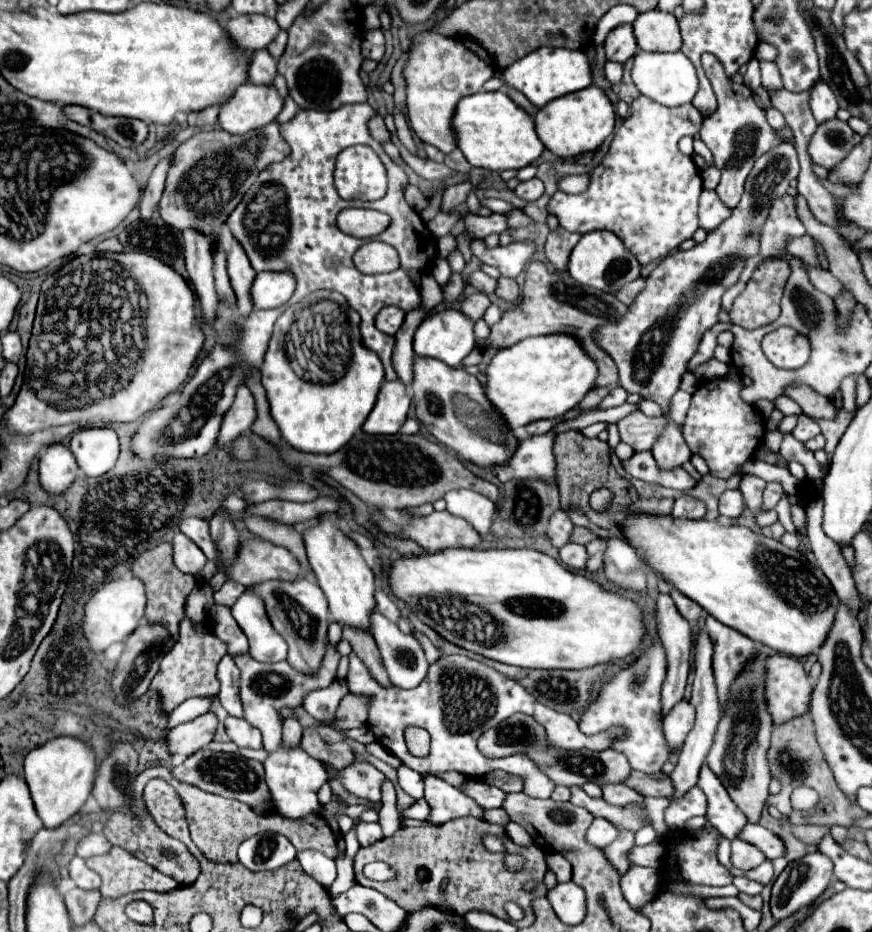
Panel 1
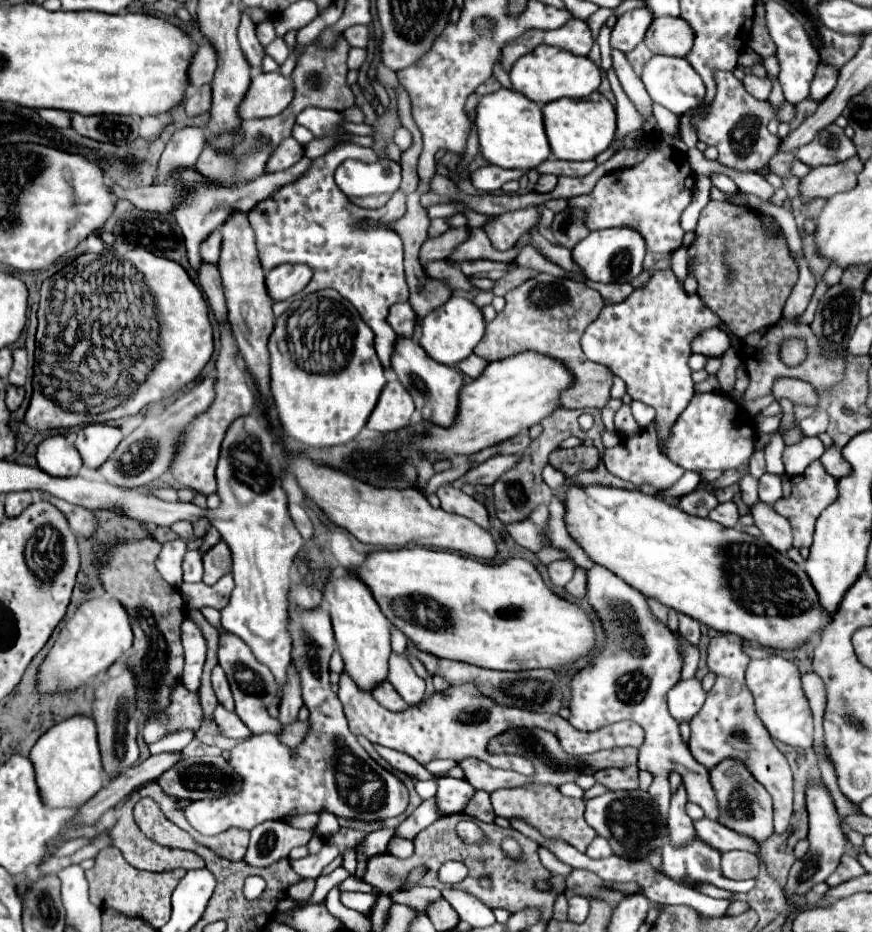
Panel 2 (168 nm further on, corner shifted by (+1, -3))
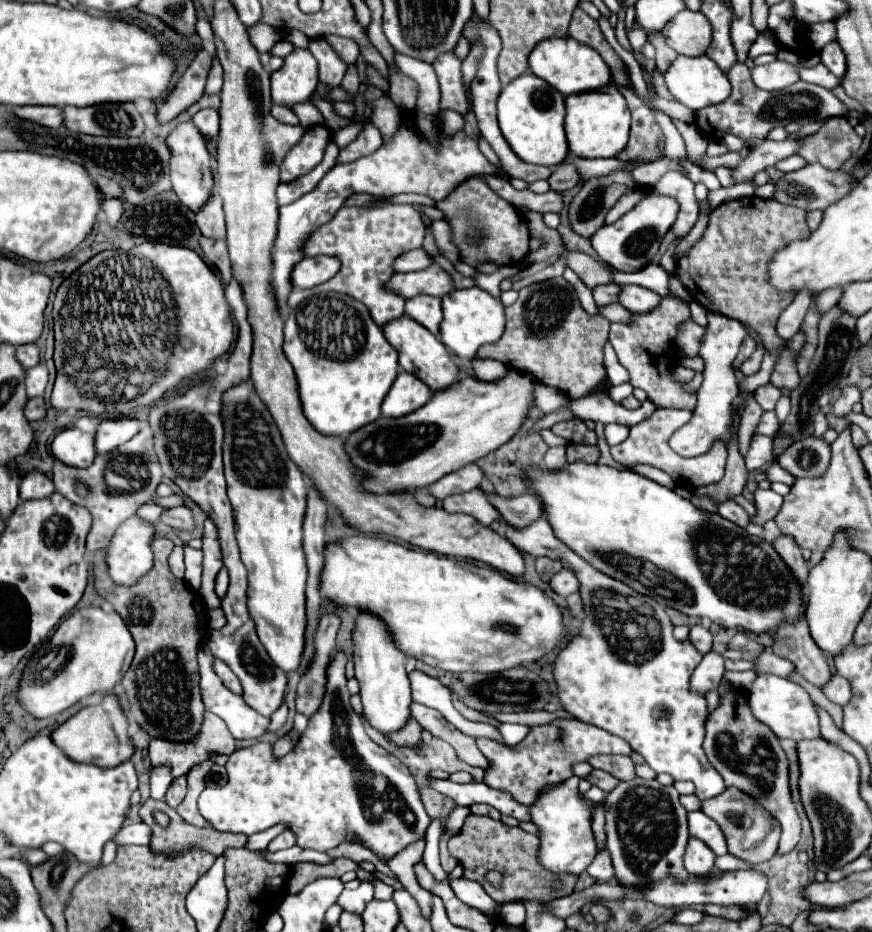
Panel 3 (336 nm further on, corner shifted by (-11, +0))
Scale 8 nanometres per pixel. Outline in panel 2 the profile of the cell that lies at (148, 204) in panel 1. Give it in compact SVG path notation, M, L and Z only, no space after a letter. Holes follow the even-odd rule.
M181 127L173 133L159 161L159 183L169 181L179 169L193 167L205 147L205 131L201 127Z

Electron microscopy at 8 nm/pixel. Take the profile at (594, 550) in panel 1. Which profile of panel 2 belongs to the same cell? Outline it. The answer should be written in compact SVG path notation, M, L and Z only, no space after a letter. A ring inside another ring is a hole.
M581 569L575 571L573 579L565 585L565 591L567 591L571 597L575 597L577 601L581 601L581 599L585 597L585 573L583 573Z

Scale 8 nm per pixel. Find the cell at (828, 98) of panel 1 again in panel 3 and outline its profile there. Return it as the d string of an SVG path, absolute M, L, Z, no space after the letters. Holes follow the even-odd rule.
M829 42L827 46L823 46L819 56L821 56L821 64L831 74L835 74L839 80L843 80L843 76L847 74L847 58L845 58L841 46L837 42Z

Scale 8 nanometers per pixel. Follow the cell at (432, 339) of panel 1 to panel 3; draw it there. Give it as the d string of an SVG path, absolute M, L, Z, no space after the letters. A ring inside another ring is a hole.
M473 286L467 290L455 290L451 296L443 298L443 322L441 322L441 342L463 362L471 362L483 344L499 340L505 330L503 304L489 292Z

